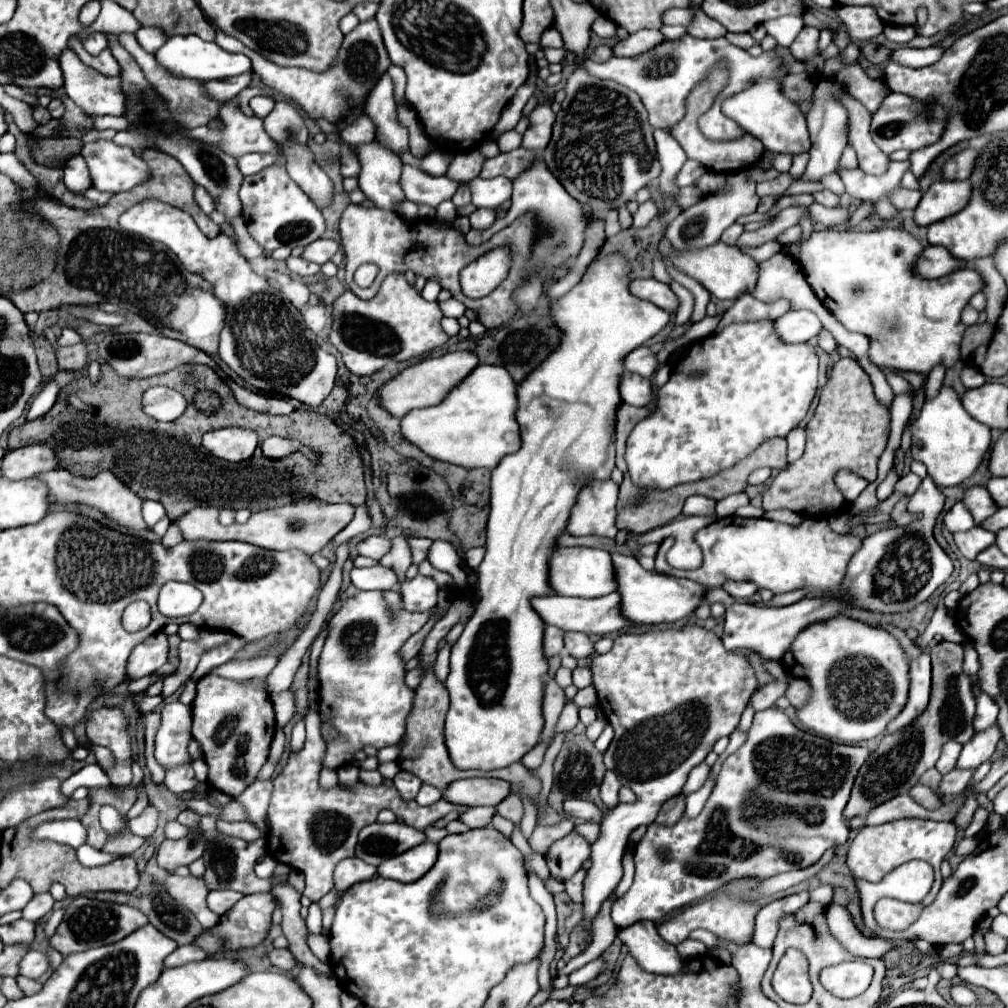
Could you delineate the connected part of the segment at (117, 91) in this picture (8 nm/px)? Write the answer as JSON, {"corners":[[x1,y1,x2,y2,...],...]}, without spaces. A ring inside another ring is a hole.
{"corners":[[65,49,59,55,59,65,63,71,63,87,69,93,69,97,89,115,123,115,125,109,125,95,121,93,121,85,119,85,119,77,107,77,91,67,87,67,75,51]]}

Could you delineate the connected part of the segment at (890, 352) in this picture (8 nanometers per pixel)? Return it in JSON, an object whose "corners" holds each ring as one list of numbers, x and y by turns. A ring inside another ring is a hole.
{"corners":[[877,229,871,233,859,231,815,231,807,243,801,247,801,269,807,277,807,283,819,297,819,301,839,319,847,331,863,333,871,337,869,359,881,369,893,371,913,371,929,373,935,365,953,367,959,361,961,337,965,325,961,323,961,311,969,299,983,289,983,279,973,267,959,269,941,279,919,279,913,273,913,264,924,247,920,242,901,229],[855,287,863,287,857,295]]}

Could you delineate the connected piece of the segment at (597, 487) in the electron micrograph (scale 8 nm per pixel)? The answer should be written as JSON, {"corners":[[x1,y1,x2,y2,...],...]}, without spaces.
{"corners":[[589,481,577,497,577,505,571,511,567,533,573,537,599,535,615,537,615,503,618,500,619,485,609,481]]}

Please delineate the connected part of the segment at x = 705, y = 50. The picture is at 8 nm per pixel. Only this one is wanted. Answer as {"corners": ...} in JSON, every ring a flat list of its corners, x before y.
{"corners":[[685,35,675,41,665,41,659,47,655,47,653,51,631,57,631,59,611,57,603,65,595,63,591,59,585,59,581,67,585,67,589,71,589,75,593,75,597,79,611,79,611,81,617,81,619,85,625,85,631,91,635,91,641,97,645,109,649,111,649,123,653,127,669,129,685,117,685,99,687,99,689,91,695,89,695,85,699,85,701,81,705,81,709,71,719,61,727,63,729,81,723,87,723,91,715,97,715,105,711,105,711,109,699,117,699,127,707,139,737,139,743,135,743,129,737,123,733,123,733,119,729,119,721,113,721,101,727,95,733,95,733,93,749,87,757,77,765,77,765,75,785,77,781,61,775,57,773,51,763,53,761,57,751,57,745,49,731,45,725,37,705,41,705,39,695,39,691,35]]}

